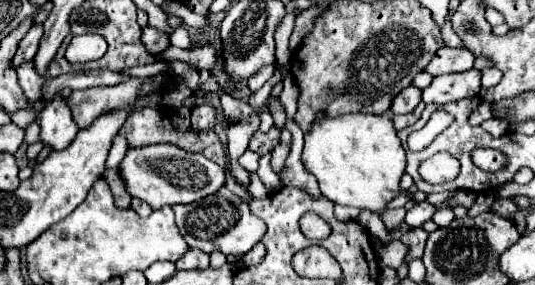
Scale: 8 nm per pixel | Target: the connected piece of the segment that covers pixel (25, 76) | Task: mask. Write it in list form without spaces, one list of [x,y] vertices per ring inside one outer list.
[[[27,62],[27,64],[19,66],[19,68],[17,68],[17,78],[19,86],[23,88],[23,92],[25,92],[25,96],[27,96],[29,100],[41,98],[41,86],[43,86],[45,78],[41,78],[41,76],[37,74],[33,62]]]

